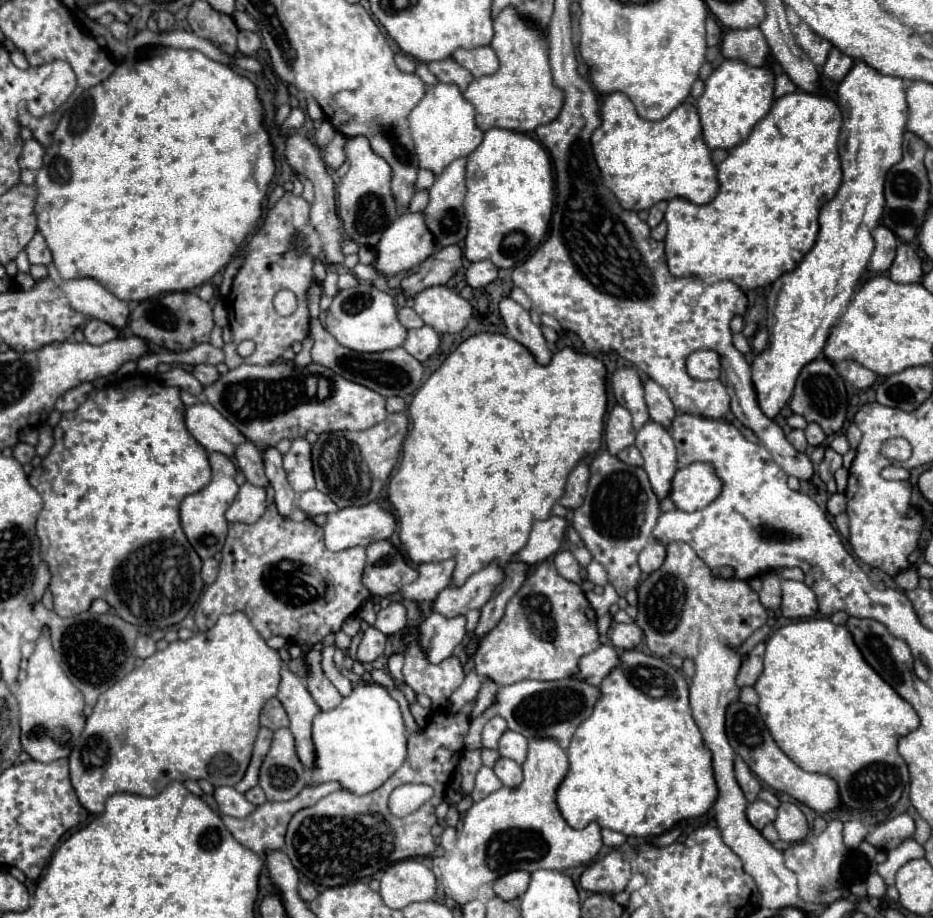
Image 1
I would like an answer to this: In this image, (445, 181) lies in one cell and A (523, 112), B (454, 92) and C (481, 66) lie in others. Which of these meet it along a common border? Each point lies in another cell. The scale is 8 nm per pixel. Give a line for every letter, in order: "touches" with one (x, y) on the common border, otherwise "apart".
A: apart
B: touches (451, 162)
C: apart

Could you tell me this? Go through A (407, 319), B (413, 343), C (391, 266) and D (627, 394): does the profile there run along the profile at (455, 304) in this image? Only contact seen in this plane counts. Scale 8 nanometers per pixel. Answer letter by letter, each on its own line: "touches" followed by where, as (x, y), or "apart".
A: touches (419, 315)
B: touches (434, 329)
C: apart
D: apart

